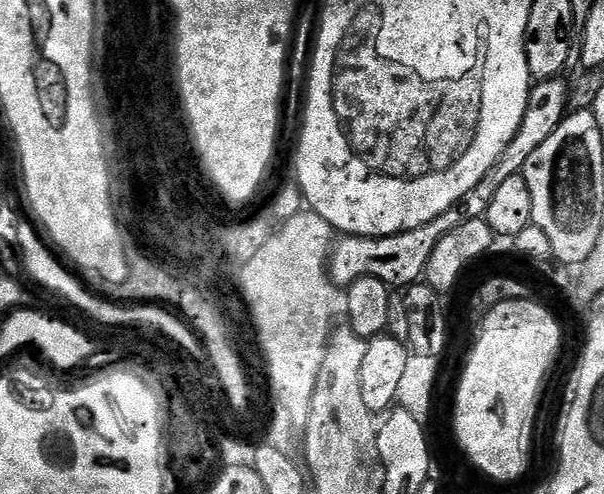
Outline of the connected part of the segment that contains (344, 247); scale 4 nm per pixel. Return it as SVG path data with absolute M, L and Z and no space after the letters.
M553 78L548 80L536 80L532 85L528 101L526 102L526 114L522 118L522 126L514 134L510 146L502 154L499 162L492 167L490 174L470 190L470 194L462 202L464 213L460 213L459 207L451 208L446 214L434 218L426 226L418 230L410 230L402 234L393 236L379 236L370 238L369 236L344 236L335 241L328 261L328 274L332 277L333 284L337 286L347 286L363 276L373 276L382 283L391 286L396 290L404 290L409 285L417 283L427 273L428 263L434 254L434 250L440 244L440 240L450 230L457 228L464 219L479 220L487 217L490 210L490 201L494 199L494 194L504 185L508 179L523 173L530 154L558 130L558 126L568 115L569 81L564 78Z

